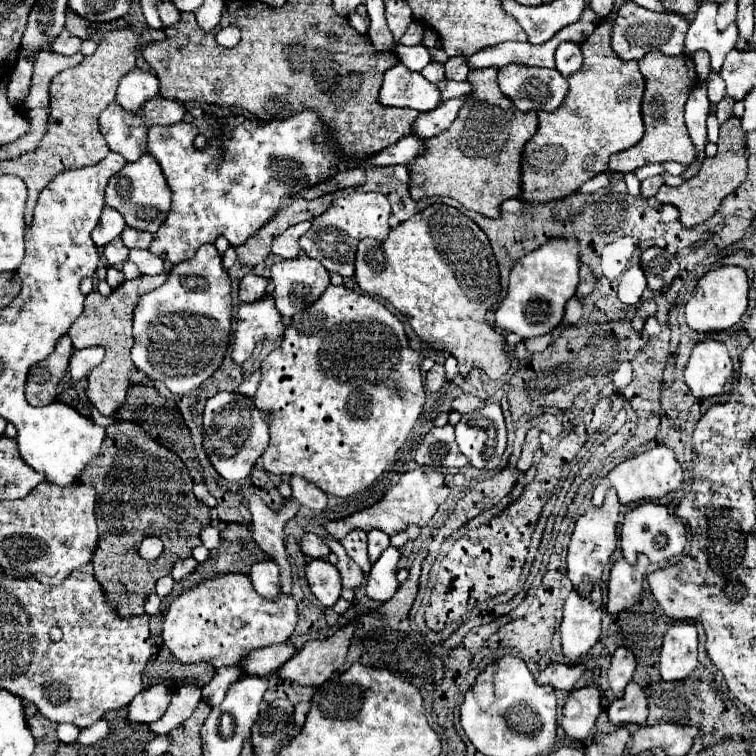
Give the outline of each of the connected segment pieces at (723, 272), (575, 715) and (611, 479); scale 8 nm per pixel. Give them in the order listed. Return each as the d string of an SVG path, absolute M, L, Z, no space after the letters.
M725 265L709 271L697 281L695 293L685 305L685 319L689 329L697 333L721 333L731 329L735 323L741 321L743 313L747 311L747 301L749 301L747 293L749 293L749 283L747 283L745 269Z
M583 687L571 691L567 703L563 705L561 727L569 739L585 741L595 727L597 715L601 711L601 691L597 687Z
M657 445L645 453L639 453L623 463L619 463L605 479L601 479L601 483L597 485L595 493L593 493L593 507L601 507L607 489L615 489L617 497L623 505L627 503L637 503L637 501L657 501L661 497L665 497L667 493L673 493L681 487L683 481L683 471L681 465L677 463L675 455L671 449L667 449L665 445Z

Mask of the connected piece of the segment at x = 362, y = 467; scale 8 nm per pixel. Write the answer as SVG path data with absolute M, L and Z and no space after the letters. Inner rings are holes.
M329 285L325 289L325 293L311 307L307 307L305 311L297 313L291 319L291 323L285 329L281 345L277 349L273 349L263 359L261 373L263 373L263 377L261 377L261 383L259 383L259 389L253 397L253 401L259 405L259 409L271 411L275 415L271 419L271 427L269 427L269 433L271 433L269 447L261 455L263 469L269 471L269 473L275 473L275 475L305 477L307 481L315 483L325 493L339 495L339 497L349 497L349 495L355 495L355 493L367 489L395 461L397 451L405 443L409 431L413 429L413 425L415 425L415 421L421 415L423 405L425 405L425 389L423 389L423 377L421 377L421 357L419 357L417 351L413 351L409 347L403 323L377 299L373 299L369 295L363 295L363 293L355 293L353 289L347 289L343 285Z

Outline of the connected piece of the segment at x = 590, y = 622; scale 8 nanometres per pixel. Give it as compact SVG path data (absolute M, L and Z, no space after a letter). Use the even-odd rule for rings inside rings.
M595 585L591 597L581 601L571 591L563 609L561 621L561 643L563 655L569 663L587 655L589 649L599 641L601 635L601 589Z

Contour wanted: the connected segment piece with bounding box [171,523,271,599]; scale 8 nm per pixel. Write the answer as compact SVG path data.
M227 525L227 529L221 533L221 545L219 549L213 549L209 555L209 561L201 563L189 577L183 581L177 581L171 593L171 599L179 597L187 589L197 587L205 579L213 579L217 575L227 573L249 573L251 565L259 561L271 559L251 537L249 531L243 531L243 525Z

